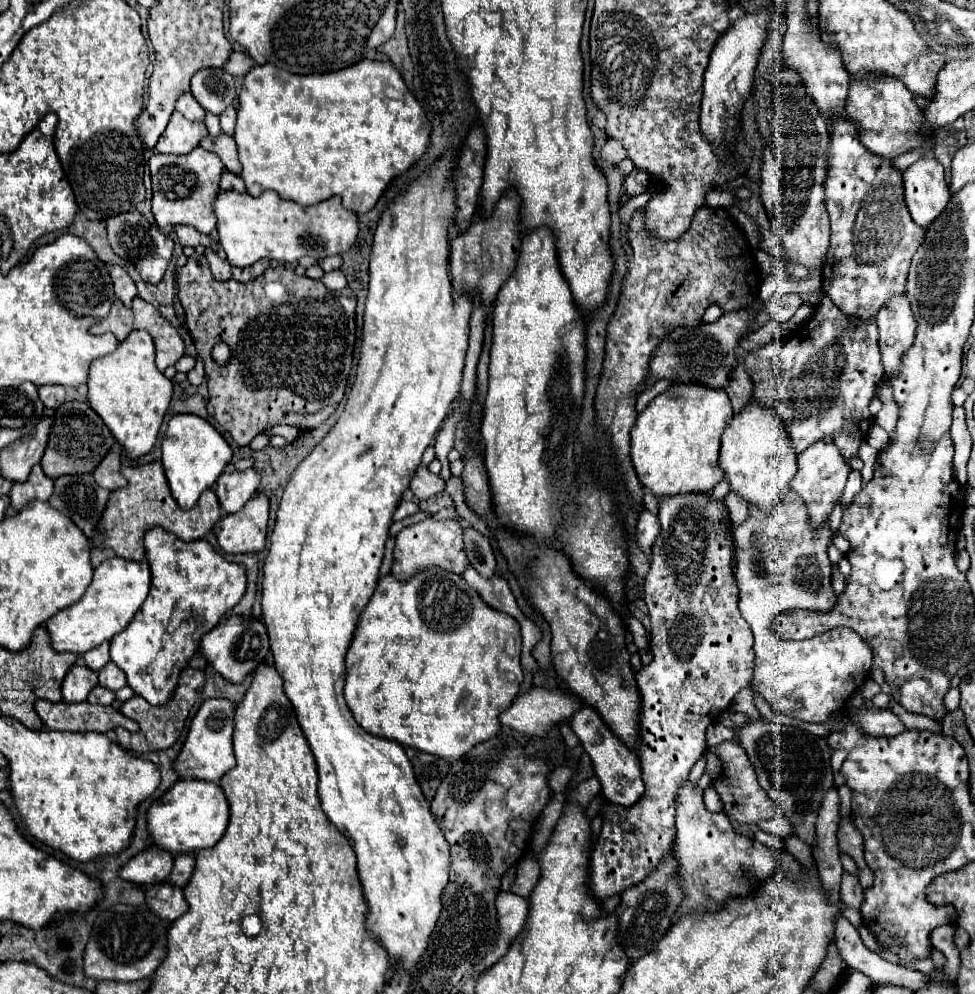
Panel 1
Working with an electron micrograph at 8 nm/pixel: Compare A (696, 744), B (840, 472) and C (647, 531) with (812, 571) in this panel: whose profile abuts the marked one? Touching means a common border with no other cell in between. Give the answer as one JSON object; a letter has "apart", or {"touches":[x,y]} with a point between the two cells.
{"A":{"touches":[737,606]},"B":{"touches":[807,511]},"C":"apart"}

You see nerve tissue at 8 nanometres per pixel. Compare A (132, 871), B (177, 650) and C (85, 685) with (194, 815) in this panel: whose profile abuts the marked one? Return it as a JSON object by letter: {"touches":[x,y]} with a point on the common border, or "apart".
{"A":{"touches":[163,849]},"B":"apart","C":"apart"}

